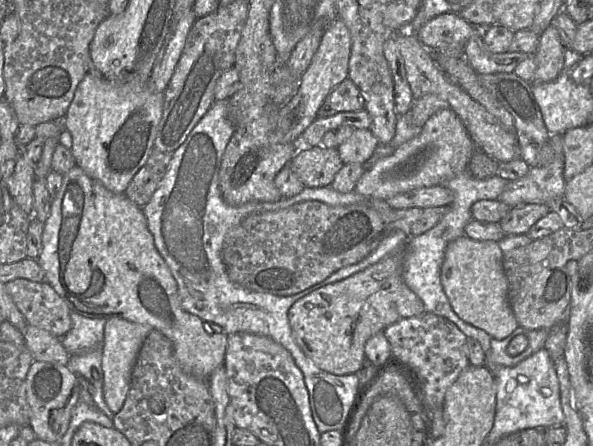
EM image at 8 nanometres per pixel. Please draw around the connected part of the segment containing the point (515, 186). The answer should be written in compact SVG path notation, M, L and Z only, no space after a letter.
M551 135L554 158L547 166L530 167L522 178L510 181L497 200L510 208L525 204L544 204L549 209L559 209L565 199L563 176L565 157L562 135Z

